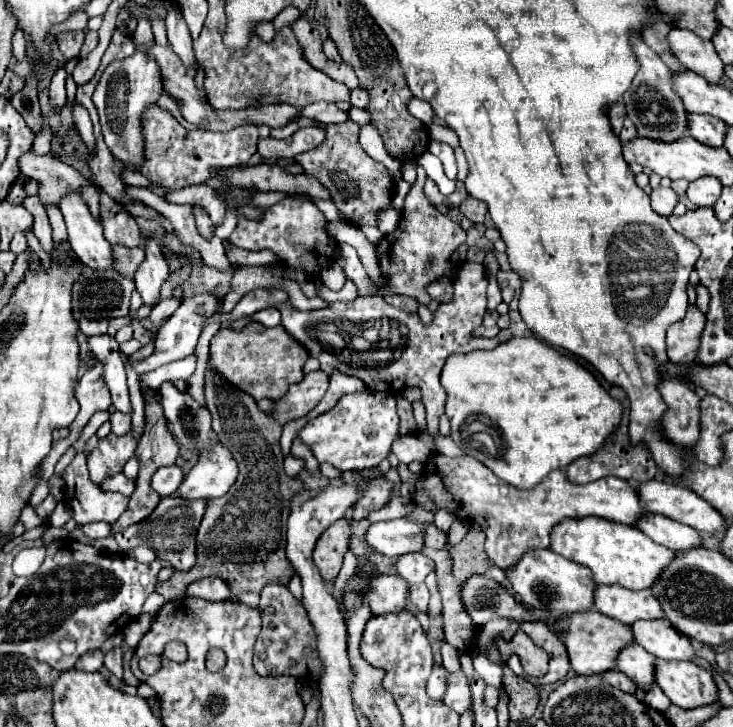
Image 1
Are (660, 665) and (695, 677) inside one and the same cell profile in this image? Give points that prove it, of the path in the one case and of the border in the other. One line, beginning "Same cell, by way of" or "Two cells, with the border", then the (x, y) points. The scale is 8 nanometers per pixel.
Same cell, by way of (692, 680)

